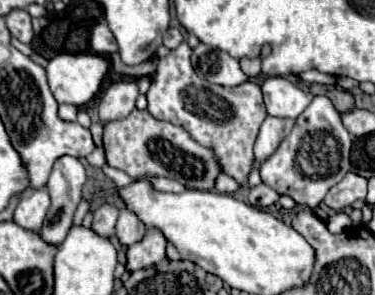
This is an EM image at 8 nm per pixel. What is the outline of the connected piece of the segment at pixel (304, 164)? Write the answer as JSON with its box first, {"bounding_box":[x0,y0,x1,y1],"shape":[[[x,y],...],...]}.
{"bounding_box":[262,96,352,212],"shape":[[[314,96],[310,106],[298,116],[290,136],[262,162],[262,182],[272,186],[278,194],[288,194],[296,204],[316,212],[326,198],[326,190],[338,184],[350,170],[350,148],[352,136],[344,128],[334,104],[326,96]]]}

